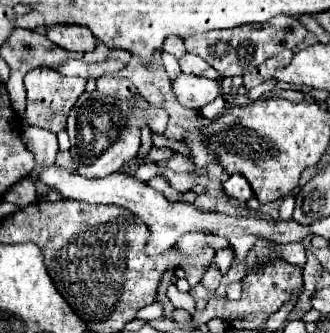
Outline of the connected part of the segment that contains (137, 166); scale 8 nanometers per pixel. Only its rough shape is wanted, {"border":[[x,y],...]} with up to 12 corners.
{"border":[[130,162],[130,170],[138,180],[162,176],[155,164]]}

